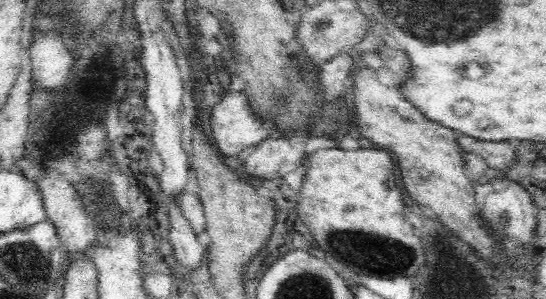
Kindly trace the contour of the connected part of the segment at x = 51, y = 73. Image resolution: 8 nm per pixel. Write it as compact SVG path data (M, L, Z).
M57 33L32 34L29 46L32 80L41 88L61 90L69 80L73 57Z

